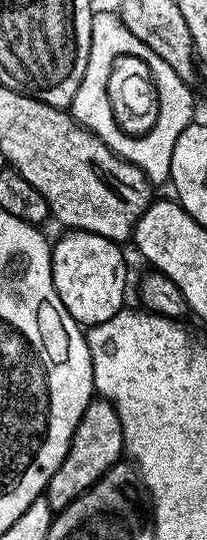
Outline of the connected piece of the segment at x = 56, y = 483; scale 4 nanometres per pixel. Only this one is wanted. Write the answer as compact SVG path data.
M93 399L86 407L86 411L74 431L72 442L66 451L66 459L62 459L62 467L58 467L58 471L54 471L54 475L50 479L46 490L48 506L54 511L65 509L67 505L74 503L74 499L78 499L88 489L91 489L93 483L102 475L106 475L108 468L117 464L124 456L124 436L122 435L121 413L112 406L112 402L103 399Z

